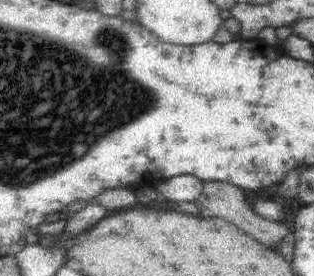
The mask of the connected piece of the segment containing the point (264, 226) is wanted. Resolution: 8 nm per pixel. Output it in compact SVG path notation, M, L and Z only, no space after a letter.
M206 182L202 195L195 201L195 205L202 215L206 217L219 217L223 221L234 225L244 234L248 234L252 239L263 243L268 249L278 252L280 243L286 239L286 235L293 234L294 228L287 228L287 225L278 224L264 220L256 215L246 203L244 193L237 186L232 186L223 182Z

